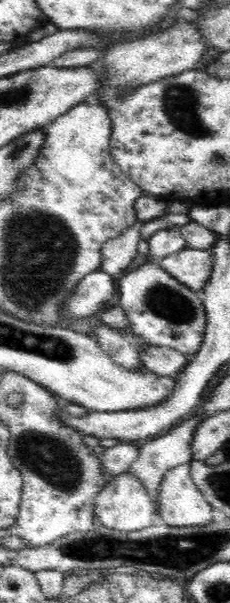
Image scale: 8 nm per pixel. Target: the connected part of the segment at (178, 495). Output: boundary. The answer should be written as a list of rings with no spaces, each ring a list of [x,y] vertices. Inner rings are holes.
[[[190,463],[175,466],[164,475],[160,484],[158,503],[158,513],[169,526],[206,526],[213,521],[212,506],[198,490],[190,474]]]

